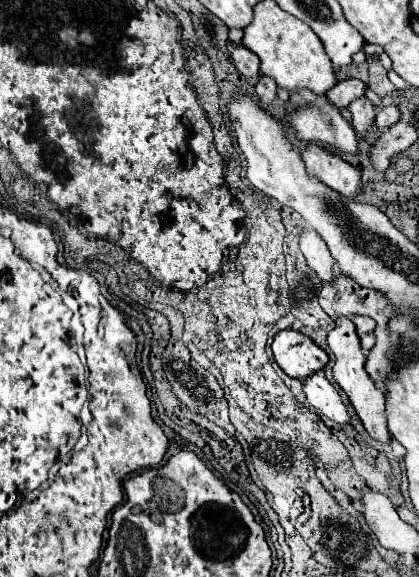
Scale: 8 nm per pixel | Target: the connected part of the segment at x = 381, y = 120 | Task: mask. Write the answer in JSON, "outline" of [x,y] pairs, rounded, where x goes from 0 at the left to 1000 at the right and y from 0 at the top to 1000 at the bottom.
{"outline":[[[928,182],[928,185],[914,185],[900,199],[895,199],[895,217],[914,227],[924,220],[933,220],[938,213],[947,213],[952,206],[952,189],[943,182]]]}

